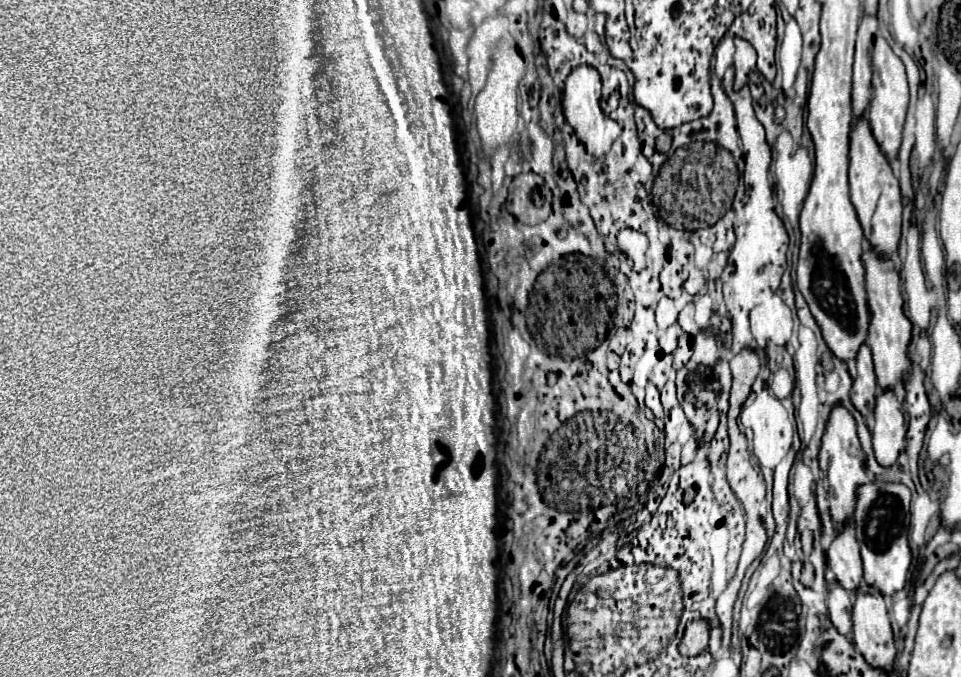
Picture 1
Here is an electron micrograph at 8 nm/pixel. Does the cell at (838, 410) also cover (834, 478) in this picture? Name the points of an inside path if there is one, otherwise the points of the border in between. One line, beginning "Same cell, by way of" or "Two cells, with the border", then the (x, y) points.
Same cell, by way of (835, 451)

